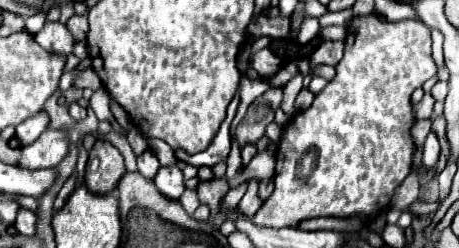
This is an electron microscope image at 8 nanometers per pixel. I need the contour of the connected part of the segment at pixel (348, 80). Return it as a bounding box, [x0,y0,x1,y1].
[253,16,437,228]

